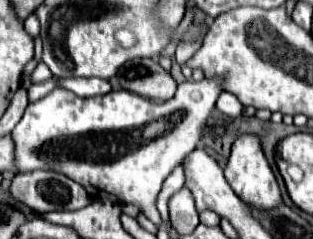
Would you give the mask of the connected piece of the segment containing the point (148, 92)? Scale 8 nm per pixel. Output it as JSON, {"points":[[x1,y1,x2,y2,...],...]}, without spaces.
{"points":[[153,59,127,61,117,73,119,85,147,99,167,101,177,91,177,81]]}

